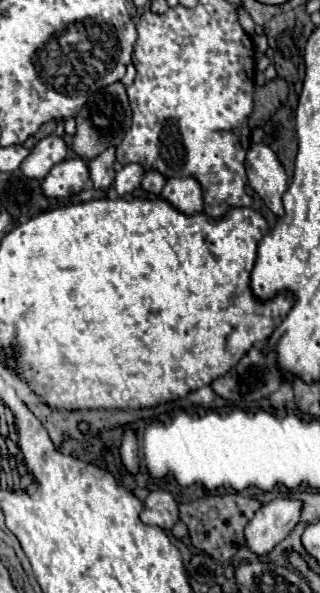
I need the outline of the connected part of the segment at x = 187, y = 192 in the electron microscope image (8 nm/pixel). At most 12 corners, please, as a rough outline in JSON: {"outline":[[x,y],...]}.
{"outline":[[169,178],[161,196],[183,214],[203,212],[197,178]]}

